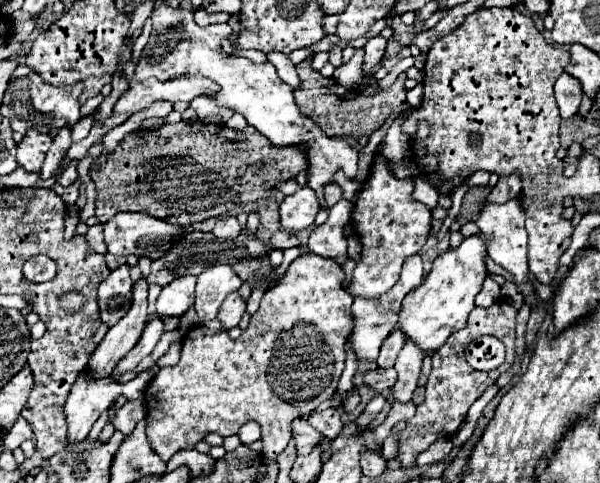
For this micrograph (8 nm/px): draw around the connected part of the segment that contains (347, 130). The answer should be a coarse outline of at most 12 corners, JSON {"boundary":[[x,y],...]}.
{"boundary":[[296,65],[294,100],[334,138],[378,130],[406,102],[402,72],[366,96]]}

